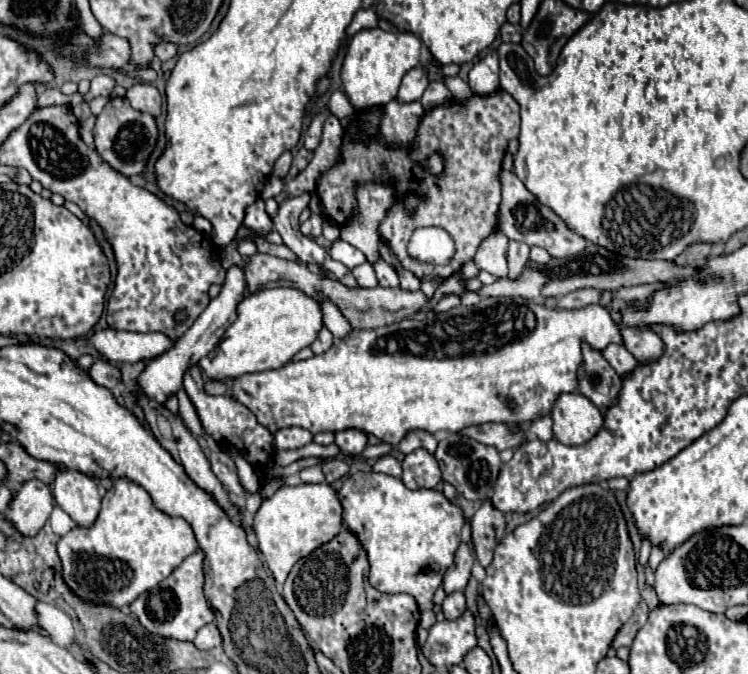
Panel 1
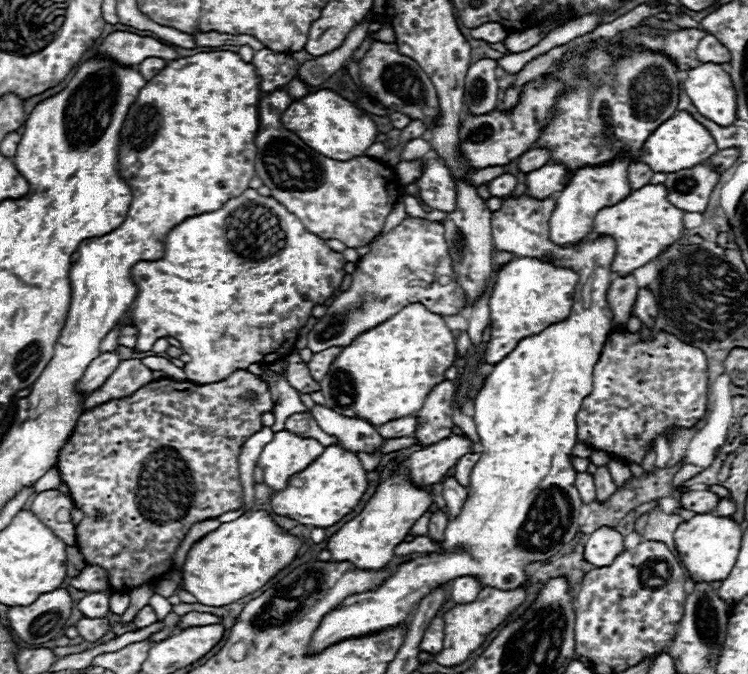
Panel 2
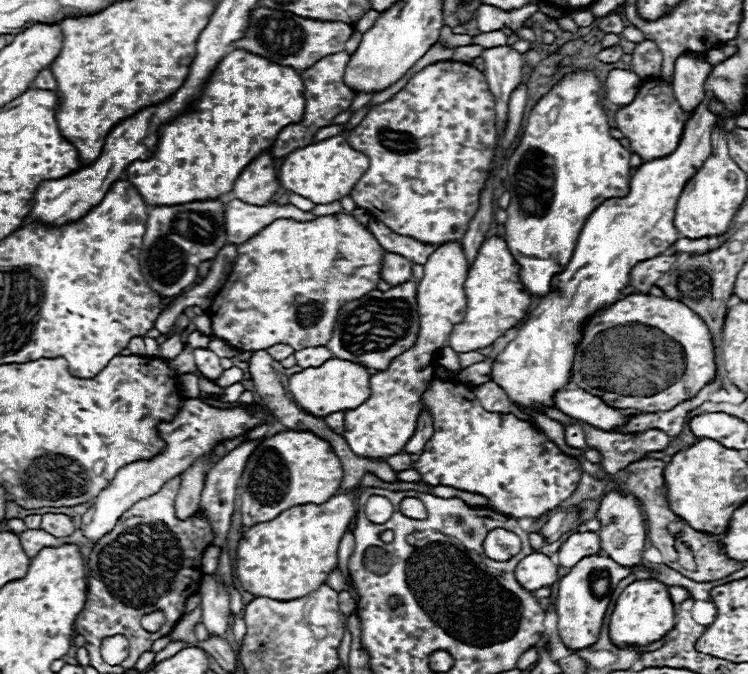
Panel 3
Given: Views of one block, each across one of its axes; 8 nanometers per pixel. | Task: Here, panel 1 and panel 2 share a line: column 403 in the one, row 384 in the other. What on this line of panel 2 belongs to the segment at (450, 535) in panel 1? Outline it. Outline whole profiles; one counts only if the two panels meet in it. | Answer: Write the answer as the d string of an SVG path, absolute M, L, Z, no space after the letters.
M532 196L504 198L502 208L492 214L492 240L496 250L510 252L516 258L538 258L550 262L558 268L570 268L578 274L578 284L574 292L574 304L570 316L558 324L548 326L540 334L528 336L518 342L518 346L486 376L482 388L474 398L474 424L482 444L482 456L476 462L468 500L458 518L452 518L444 532L442 550L446 554L432 554L426 558L412 558L402 564L398 572L388 578L378 590L348 596L340 608L330 612L320 628L314 632L312 650L324 650L326 646L352 636L364 636L378 632L388 626L398 626L408 622L412 610L418 606L420 598L434 590L438 584L454 580L458 576L480 576L484 586L494 586L500 590L512 590L522 586L526 580L526 566L534 560L550 560L570 544L580 530L580 496L574 486L576 472L570 462L570 452L576 444L576 412L582 400L592 392L592 370L600 358L604 342L612 328L612 310L606 300L608 286L612 282L612 260L616 242L612 236L598 236L592 240L582 240L576 246L558 246L550 240L550 218L556 208L556 198L548 196L536 200Z

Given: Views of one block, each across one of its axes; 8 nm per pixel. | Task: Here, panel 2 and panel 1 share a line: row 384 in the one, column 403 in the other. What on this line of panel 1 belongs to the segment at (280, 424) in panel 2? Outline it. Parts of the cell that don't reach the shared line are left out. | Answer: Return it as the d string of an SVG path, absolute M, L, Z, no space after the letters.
M400 264L396 266L396 272L398 272L398 278L400 278L400 288L410 290L410 292L414 292L414 290L418 290L418 288L420 288L420 280L418 280L412 272L404 270Z

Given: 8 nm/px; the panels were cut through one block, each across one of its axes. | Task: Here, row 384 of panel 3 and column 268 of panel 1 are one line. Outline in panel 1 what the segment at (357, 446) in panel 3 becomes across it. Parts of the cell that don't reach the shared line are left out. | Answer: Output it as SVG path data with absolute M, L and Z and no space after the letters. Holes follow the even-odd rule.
M484 298L474 308L460 304L448 312L440 312L432 322L418 322L410 318L374 330L352 330L348 336L336 340L324 354L300 362L288 362L278 370L234 378L232 392L236 402L254 412L258 422L270 432L286 426L300 426L312 434L358 428L396 446L406 432L416 428L430 434L438 430L460 432L472 424L524 424L548 414L558 394L574 392L578 388L576 370L582 362L580 340L586 340L596 350L602 350L610 342L622 344L620 326L622 324L616 324L610 318L610 312L600 304L580 310L562 310L546 308L520 298ZM528 312L534 316L532 328L528 328L526 320ZM506 398L512 398L518 408L510 410L506 406Z

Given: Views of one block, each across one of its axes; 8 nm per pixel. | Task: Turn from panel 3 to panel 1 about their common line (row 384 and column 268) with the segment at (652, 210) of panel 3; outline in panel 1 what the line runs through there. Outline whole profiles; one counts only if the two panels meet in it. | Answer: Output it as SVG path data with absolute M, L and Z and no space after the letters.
M298 474L292 476L272 476L284 478L284 488L280 488L272 498L266 498L260 510L254 516L254 532L258 538L258 550L264 554L268 568L276 578L276 586L280 588L290 572L290 568L312 550L332 540L342 528L342 504L338 500L338 492L322 482L322 484L303 484L296 482Z

